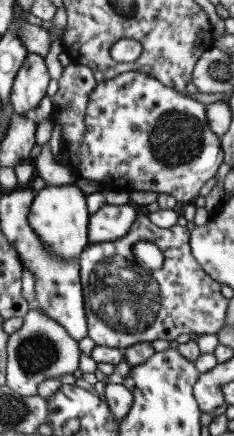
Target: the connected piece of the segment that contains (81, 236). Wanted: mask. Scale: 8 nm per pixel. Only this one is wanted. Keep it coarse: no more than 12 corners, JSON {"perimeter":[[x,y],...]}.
{"perimeter":[[34,192],[28,224],[50,256],[77,260],[87,242],[85,194]]}

